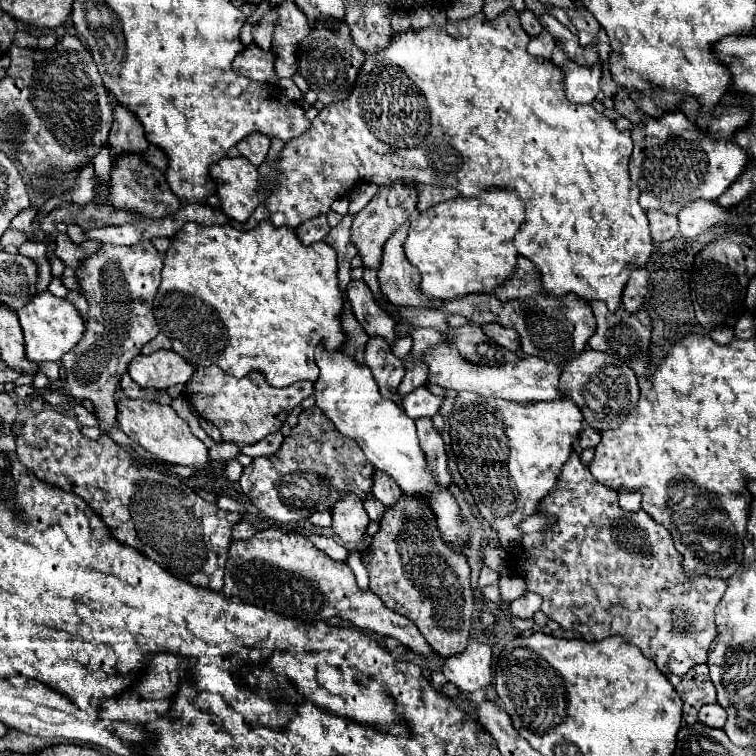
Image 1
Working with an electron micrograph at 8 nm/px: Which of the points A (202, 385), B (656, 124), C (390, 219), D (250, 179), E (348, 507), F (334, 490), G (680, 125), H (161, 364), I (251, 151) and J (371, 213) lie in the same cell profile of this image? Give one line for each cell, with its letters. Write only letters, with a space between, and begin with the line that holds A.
A
B G
C J
D
E
F
H
I

